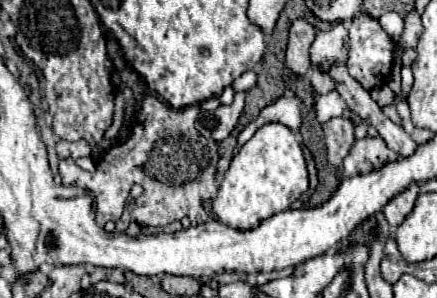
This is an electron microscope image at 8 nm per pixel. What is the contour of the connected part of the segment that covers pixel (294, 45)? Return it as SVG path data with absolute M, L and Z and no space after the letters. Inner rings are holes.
M304 18L294 20L290 28L290 40L286 50L286 66L296 74L306 74L310 70L310 46L314 42L316 28Z

